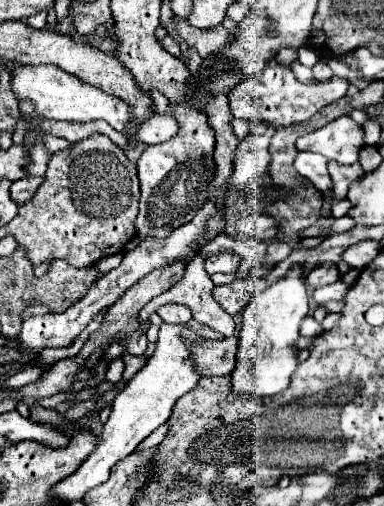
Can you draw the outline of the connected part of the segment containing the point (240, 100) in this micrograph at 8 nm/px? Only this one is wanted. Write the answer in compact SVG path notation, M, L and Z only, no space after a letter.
M270 63L260 75L252 75L252 79L244 79L244 83L238 83L232 93L228 93L228 101L230 101L230 111L248 111L248 117L240 117L238 119L246 119L252 123L266 123L272 127L288 127L294 123L302 123L308 121L314 113L318 113L322 107L326 107L328 103L340 99L346 95L348 91L348 81L332 75L328 81L322 83L300 83L296 79L296 75L290 71L290 67L280 67L276 63Z

